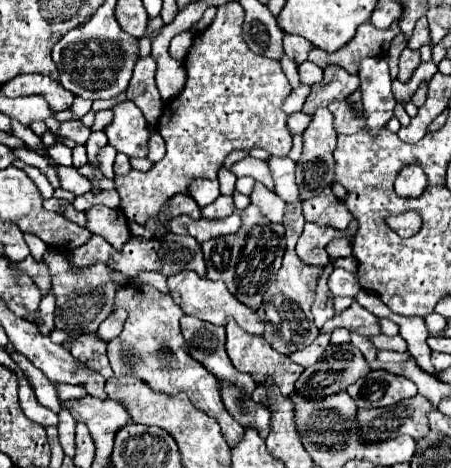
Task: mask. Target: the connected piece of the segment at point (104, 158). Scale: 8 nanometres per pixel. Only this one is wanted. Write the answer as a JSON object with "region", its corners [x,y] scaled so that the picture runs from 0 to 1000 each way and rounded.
{"region":[[[233,310],[220,331],[215,331],[215,357],[233,378],[251,378],[251,344],[255,344],[259,323],[246,310]]]}

